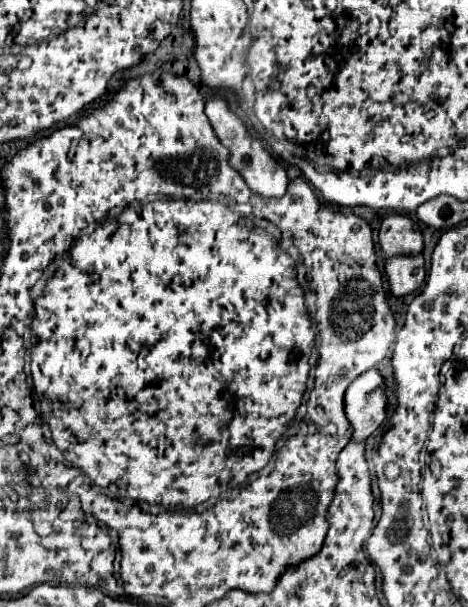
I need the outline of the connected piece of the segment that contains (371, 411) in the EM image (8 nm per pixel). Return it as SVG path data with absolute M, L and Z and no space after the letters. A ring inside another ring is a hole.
M378 369L366 371L346 391L344 397L346 419L352 429L352 443L366 441L384 421L386 417L386 393L384 379Z

